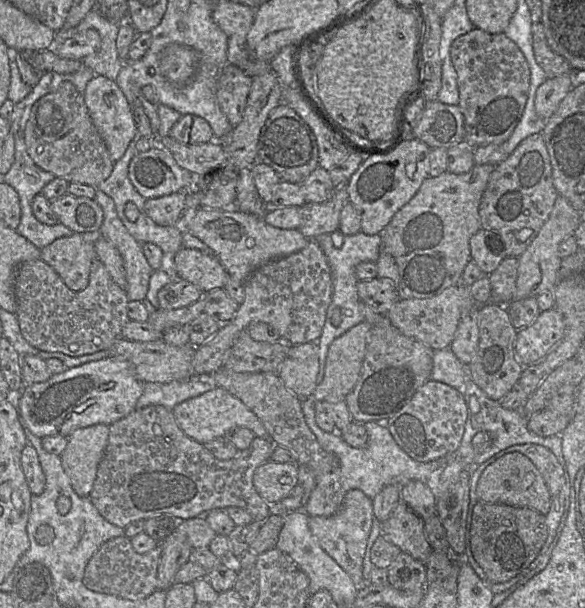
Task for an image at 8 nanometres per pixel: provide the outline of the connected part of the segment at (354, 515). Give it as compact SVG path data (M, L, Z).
M361 490L345 493L340 509L332 516L310 516L309 529L319 546L350 576L359 591L371 585L363 577L362 566L368 537L374 523L373 501Z

